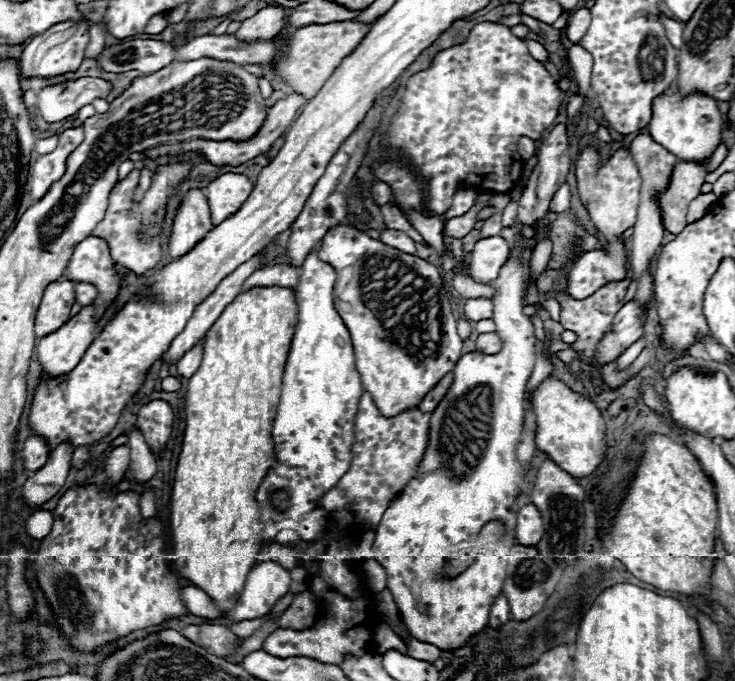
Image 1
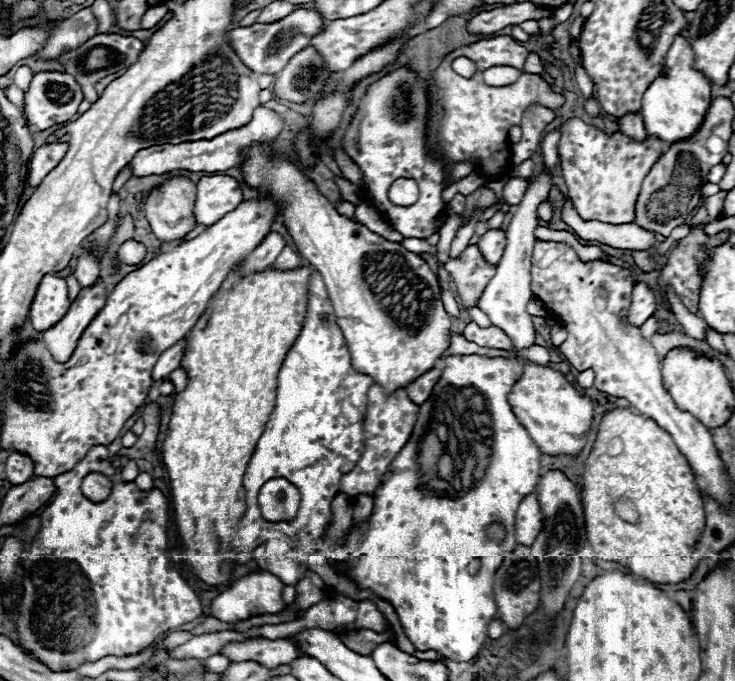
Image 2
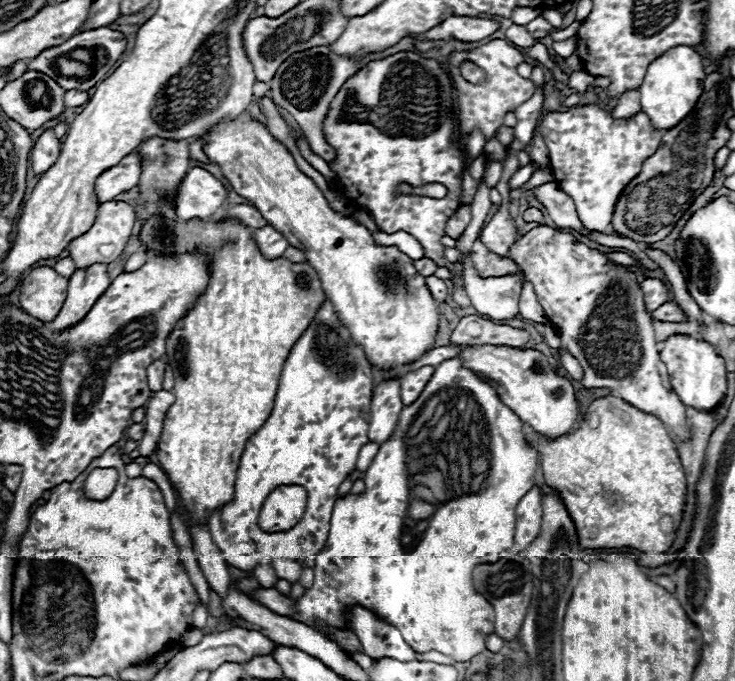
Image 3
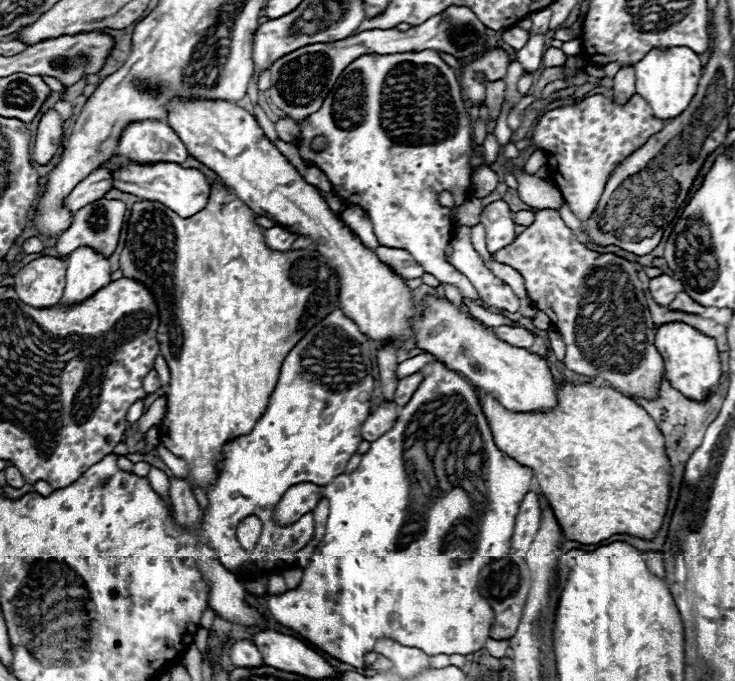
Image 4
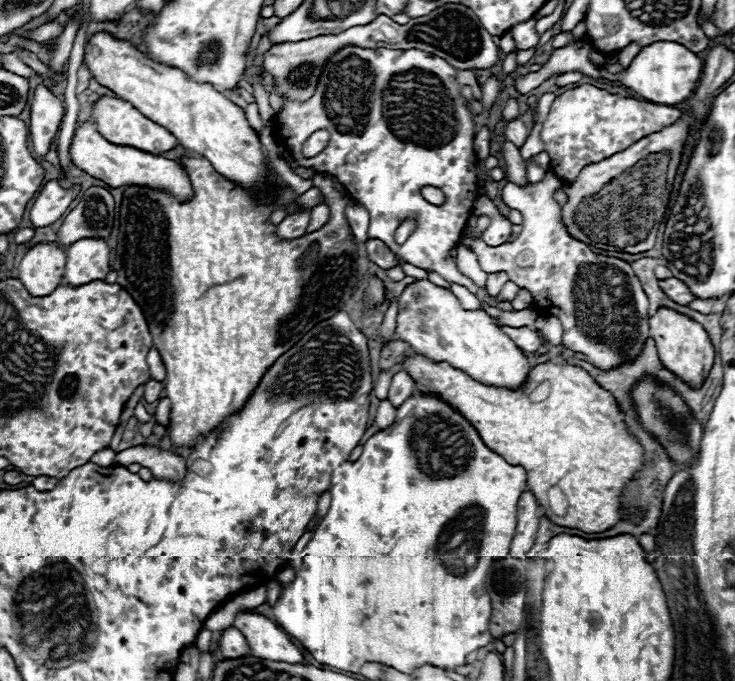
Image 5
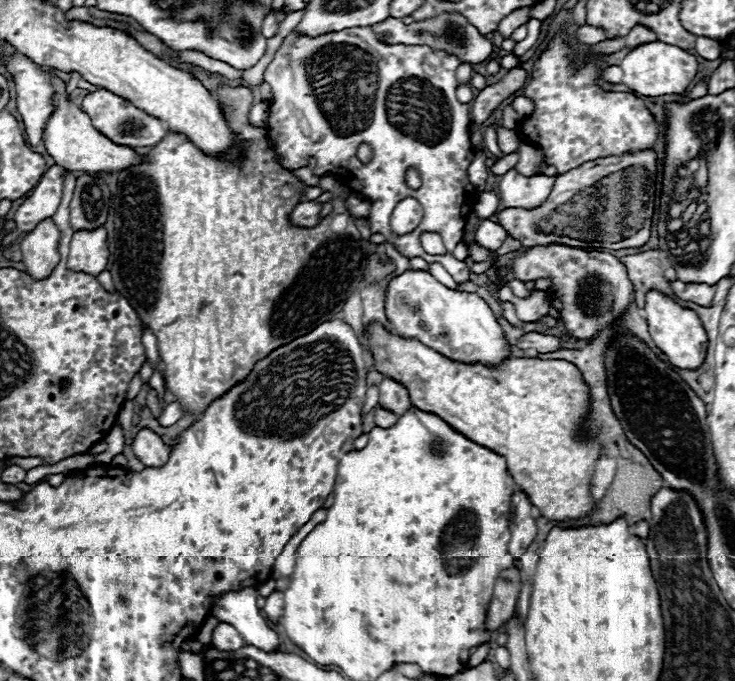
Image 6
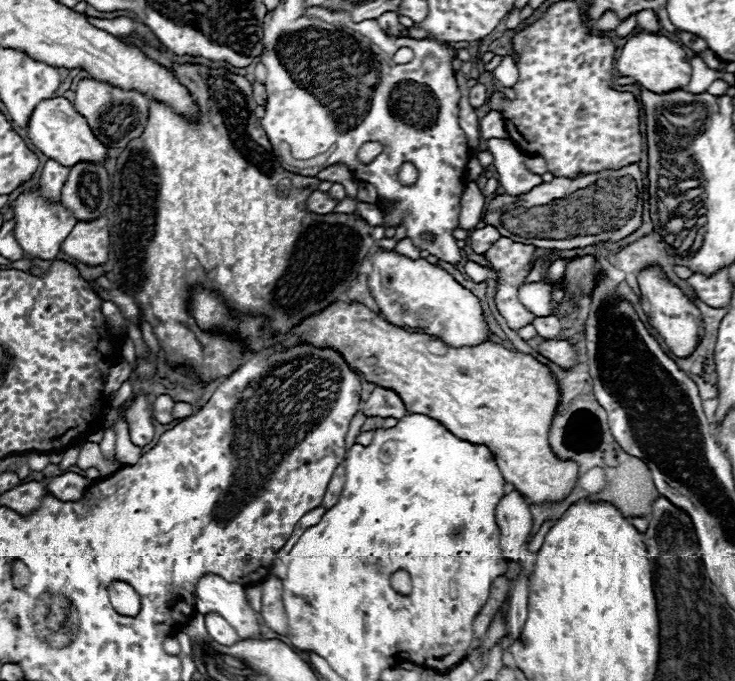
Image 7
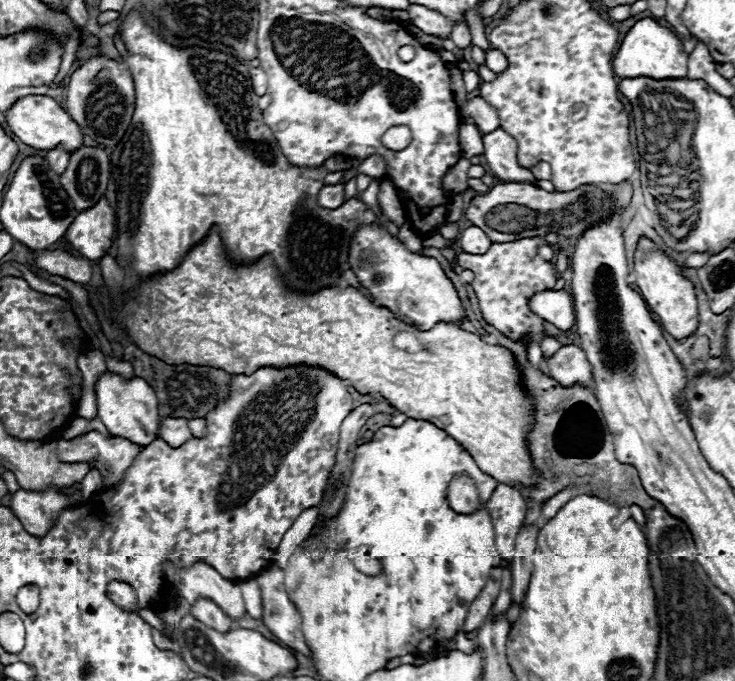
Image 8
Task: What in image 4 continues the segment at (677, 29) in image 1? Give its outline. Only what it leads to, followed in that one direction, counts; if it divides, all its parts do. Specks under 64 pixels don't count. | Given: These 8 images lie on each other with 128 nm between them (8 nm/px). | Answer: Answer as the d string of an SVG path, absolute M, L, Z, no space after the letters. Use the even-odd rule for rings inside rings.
M686 46L654 48L640 62L636 62L636 92L650 104L656 118L668 120L684 112L696 94L702 76L702 62L696 52Z

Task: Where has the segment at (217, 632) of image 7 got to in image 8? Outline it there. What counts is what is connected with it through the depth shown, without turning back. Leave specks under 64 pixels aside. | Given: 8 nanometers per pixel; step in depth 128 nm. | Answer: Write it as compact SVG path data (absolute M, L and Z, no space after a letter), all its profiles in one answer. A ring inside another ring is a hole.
M208 598L196 600L196 602L190 606L190 614L192 614L196 620L200 620L200 622L210 624L212 628L218 628L220 632L226 632L226 630L232 626L230 616L224 614L222 608L220 608L216 602L208 600Z

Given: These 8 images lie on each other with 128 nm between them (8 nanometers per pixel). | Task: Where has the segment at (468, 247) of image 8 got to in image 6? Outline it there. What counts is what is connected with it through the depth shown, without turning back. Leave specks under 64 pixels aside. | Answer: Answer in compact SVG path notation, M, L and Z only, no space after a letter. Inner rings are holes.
M484 220L476 232L476 244L486 248L486 250L498 250L502 246L502 242L506 240L506 230L496 224L496 222L490 222L490 220Z

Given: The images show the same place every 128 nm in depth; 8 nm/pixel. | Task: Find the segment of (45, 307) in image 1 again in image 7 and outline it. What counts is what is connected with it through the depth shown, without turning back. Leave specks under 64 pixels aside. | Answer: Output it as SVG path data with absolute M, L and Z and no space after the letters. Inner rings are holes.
M34 186L34 188L26 188L14 200L14 222L16 222L14 236L16 236L18 244L22 246L22 250L26 254L30 254L30 256L50 260L50 258L54 258L58 254L60 244L72 232L72 228L76 224L76 218L62 202L46 202L40 196L38 186Z

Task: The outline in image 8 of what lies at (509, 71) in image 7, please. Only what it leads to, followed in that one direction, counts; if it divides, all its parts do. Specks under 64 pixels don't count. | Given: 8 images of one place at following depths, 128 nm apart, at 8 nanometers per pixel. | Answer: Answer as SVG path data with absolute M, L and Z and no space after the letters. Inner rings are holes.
M494 48L486 50L486 52L484 52L484 58L486 58L486 66L488 66L492 72L496 72L496 74L502 72L502 70L506 70L506 66L508 66L504 54L498 52L498 50L494 50Z

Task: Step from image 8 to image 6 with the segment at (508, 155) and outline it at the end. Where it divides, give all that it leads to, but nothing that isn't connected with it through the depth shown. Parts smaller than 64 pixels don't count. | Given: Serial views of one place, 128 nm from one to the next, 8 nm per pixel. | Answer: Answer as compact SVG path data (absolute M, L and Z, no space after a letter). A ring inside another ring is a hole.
M488 128L486 132L484 132L484 148L488 150L488 152L492 152L496 158L502 158L504 154L500 152L500 148L498 148L498 142L496 142L496 132L492 130L492 128ZM516 168L508 170L506 174L500 176L498 182L498 194L500 194L500 204L506 208L536 208L540 206L546 196L550 194L550 188L556 178L538 174L538 176L524 176Z

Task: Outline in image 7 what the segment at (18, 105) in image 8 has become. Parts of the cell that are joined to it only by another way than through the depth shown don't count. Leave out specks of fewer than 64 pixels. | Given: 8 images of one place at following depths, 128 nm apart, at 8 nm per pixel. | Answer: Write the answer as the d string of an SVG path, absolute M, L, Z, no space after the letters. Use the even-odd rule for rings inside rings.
M66 98L42 100L28 118L26 136L40 152L44 152L52 160L58 160L64 166L74 166L76 162L82 162L82 160L104 162L104 158L106 158L106 146L100 140L96 140L86 118L80 116L74 110L72 102L68 102Z

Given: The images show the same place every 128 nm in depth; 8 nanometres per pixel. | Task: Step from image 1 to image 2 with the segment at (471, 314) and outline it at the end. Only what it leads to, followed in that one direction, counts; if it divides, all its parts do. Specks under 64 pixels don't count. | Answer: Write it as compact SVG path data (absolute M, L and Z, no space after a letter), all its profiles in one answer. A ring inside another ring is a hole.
M468 246L456 260L448 260L444 268L450 272L458 294L460 294L460 306L476 306L482 290L486 288L490 276L494 276L496 266L490 266L484 256L480 254L478 246Z

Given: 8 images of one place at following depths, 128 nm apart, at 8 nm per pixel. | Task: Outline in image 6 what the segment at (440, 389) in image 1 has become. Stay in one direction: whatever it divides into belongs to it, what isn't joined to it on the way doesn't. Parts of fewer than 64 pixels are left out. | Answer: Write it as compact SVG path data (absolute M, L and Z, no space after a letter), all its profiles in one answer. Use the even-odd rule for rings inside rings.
M384 378L378 386L378 392L380 392L380 398L378 398L380 408L390 410L396 416L402 416L410 408L410 396L408 396L406 388L402 384L398 384L396 380Z

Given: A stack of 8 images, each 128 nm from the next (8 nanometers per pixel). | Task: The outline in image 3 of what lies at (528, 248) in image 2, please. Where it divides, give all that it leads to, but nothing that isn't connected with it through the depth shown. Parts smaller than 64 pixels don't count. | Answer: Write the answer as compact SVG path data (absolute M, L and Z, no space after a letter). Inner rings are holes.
M446 248L446 258L450 262L462 262L466 294L472 306L486 314L492 320L516 318L518 316L518 298L522 290L520 276L502 276L502 278L482 278L474 272L470 254L462 254L458 248Z

